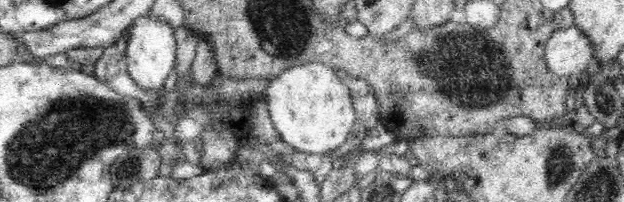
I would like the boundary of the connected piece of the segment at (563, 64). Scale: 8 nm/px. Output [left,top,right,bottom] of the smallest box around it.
[547,24,596,76]

